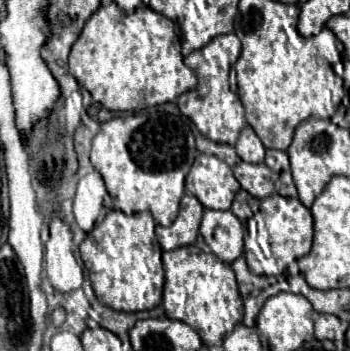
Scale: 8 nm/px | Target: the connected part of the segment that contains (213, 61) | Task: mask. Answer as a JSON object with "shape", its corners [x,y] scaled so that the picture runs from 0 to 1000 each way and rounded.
{"shape":[[[671,94],[654,100],[626,100],[609,117],[597,117],[586,134],[551,145],[546,157],[529,162],[529,185],[546,191],[563,208],[563,254],[557,265],[523,265],[506,282],[506,305],[517,311],[523,328],[534,328],[563,368],[597,390],[603,402],[620,407],[654,407],[671,413],[683,373],[700,362],[700,316],[694,299],[683,288],[683,276],[671,265],[654,259],[654,197],[683,165],[689,151],[689,117]]]}

